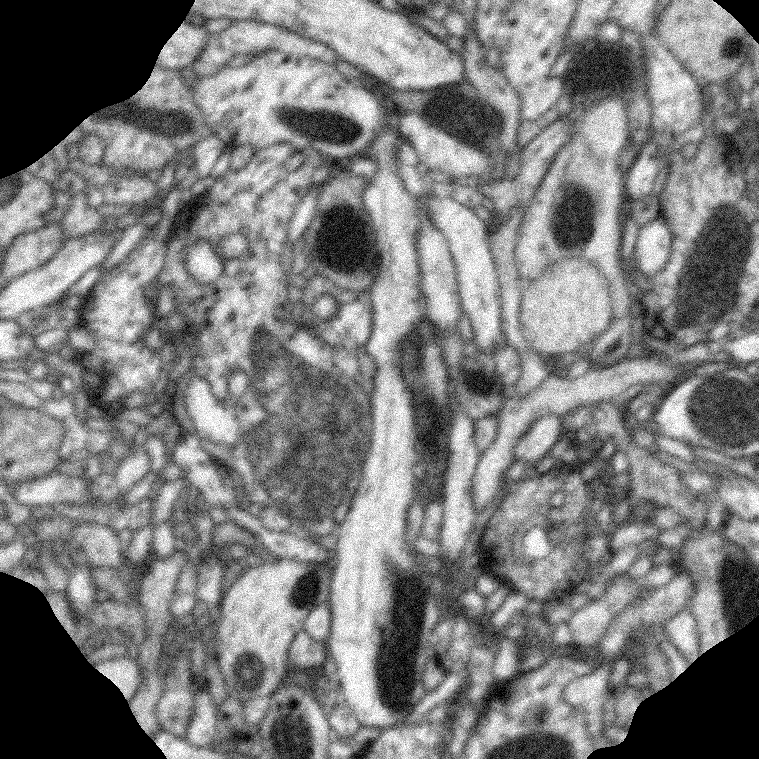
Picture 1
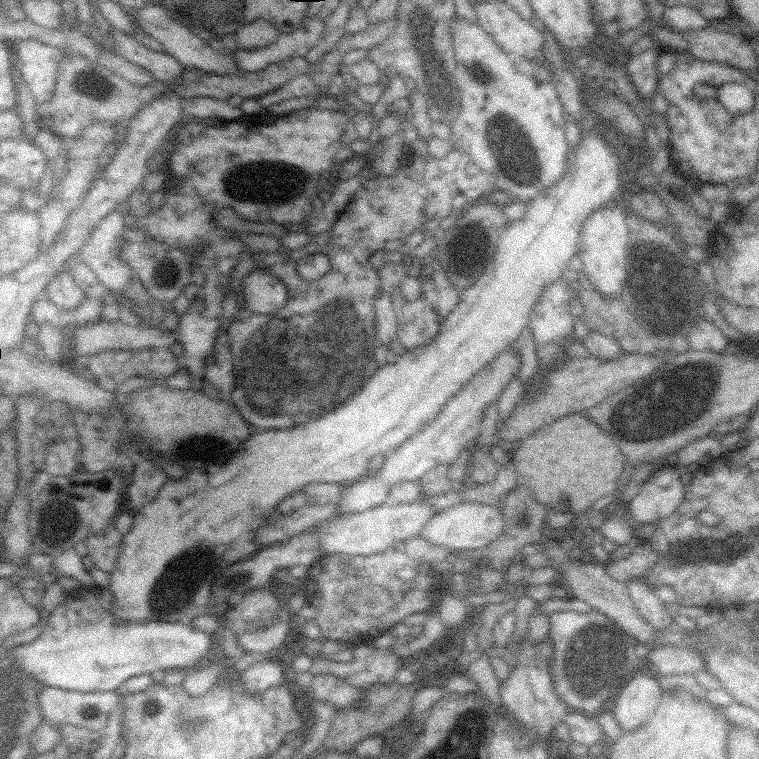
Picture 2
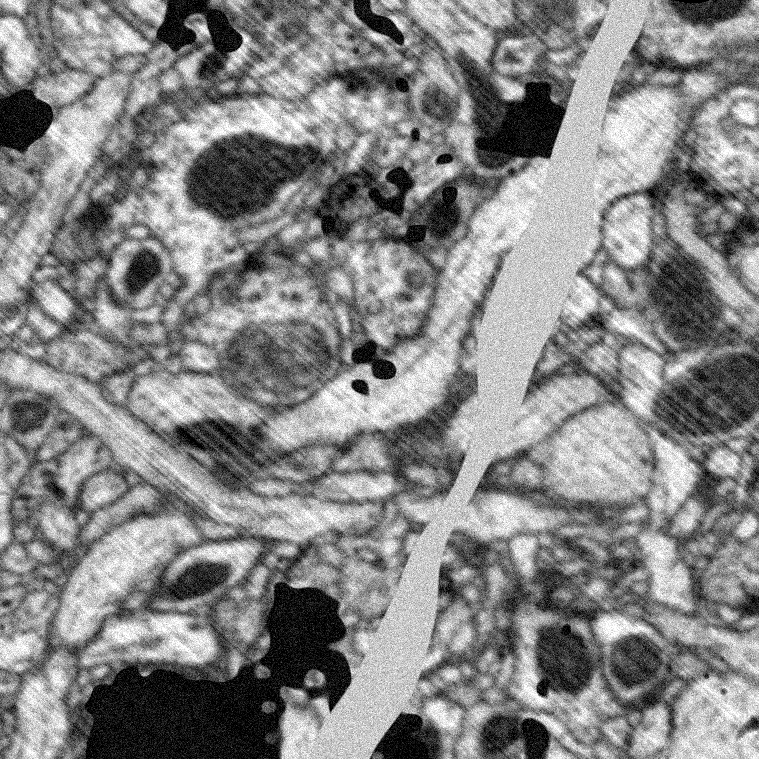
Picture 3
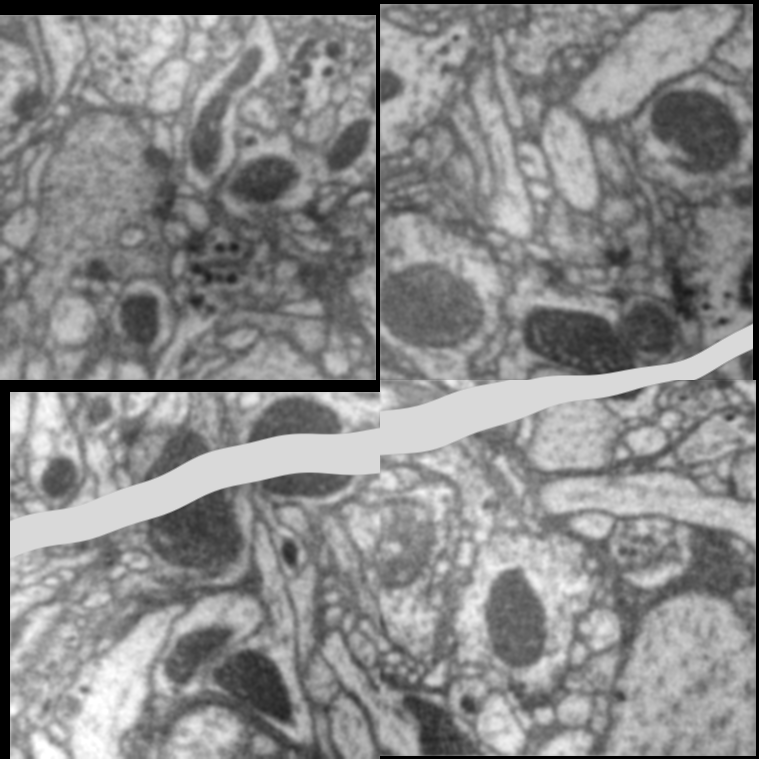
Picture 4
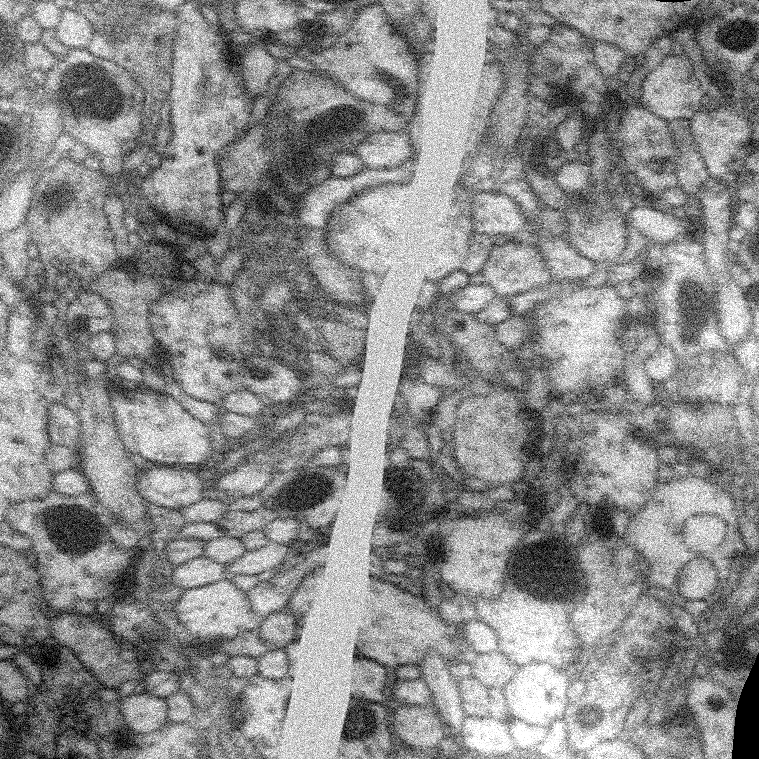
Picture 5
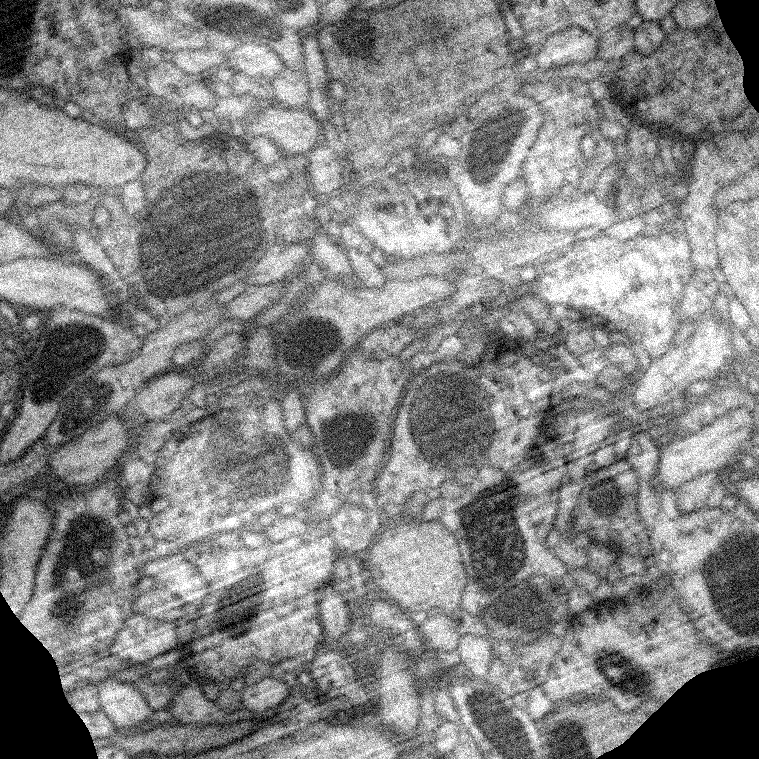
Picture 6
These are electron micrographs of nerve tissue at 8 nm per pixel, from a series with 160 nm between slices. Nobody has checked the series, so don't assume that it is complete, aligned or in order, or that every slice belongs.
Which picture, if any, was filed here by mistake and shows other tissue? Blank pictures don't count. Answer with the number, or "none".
5

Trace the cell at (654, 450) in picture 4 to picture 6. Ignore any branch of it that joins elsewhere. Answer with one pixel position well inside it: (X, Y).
(439, 632)

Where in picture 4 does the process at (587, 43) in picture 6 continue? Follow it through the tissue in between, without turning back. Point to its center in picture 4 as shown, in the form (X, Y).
(168, 88)

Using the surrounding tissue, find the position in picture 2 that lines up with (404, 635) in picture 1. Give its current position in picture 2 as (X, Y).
(214, 557)

